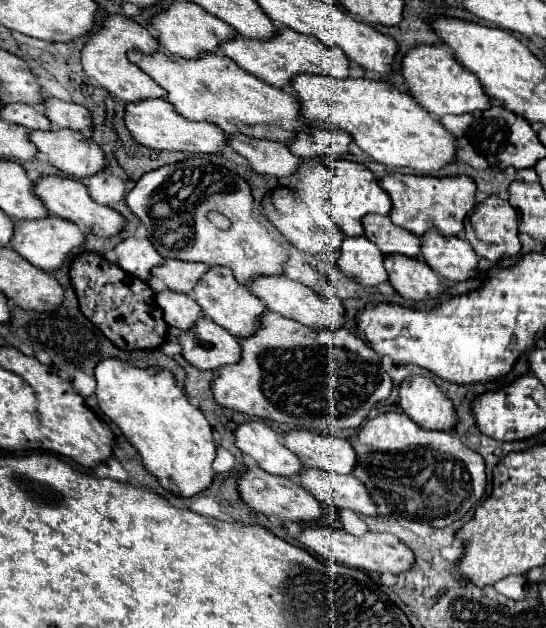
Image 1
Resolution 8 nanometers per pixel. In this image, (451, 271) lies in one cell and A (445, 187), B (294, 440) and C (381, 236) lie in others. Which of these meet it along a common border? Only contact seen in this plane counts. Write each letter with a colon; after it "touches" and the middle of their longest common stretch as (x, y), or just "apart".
A: touches (440, 233)
B: apart
C: touches (419, 247)

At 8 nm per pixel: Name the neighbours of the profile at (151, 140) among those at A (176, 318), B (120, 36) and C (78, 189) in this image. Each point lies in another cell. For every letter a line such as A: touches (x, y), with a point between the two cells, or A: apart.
A: apart
B: touches (145, 98)
C: apart

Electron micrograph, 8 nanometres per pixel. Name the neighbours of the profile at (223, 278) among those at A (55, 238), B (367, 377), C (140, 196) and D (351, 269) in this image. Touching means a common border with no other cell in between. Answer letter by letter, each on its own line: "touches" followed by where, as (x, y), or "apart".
A: apart
B: touches (256, 327)
C: touches (232, 273)
D: apart

